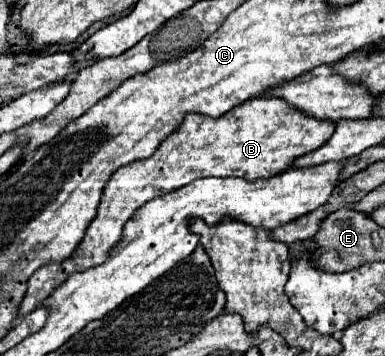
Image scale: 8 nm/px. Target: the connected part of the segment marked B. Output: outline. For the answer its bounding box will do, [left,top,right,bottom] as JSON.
[20,96,334,316]

